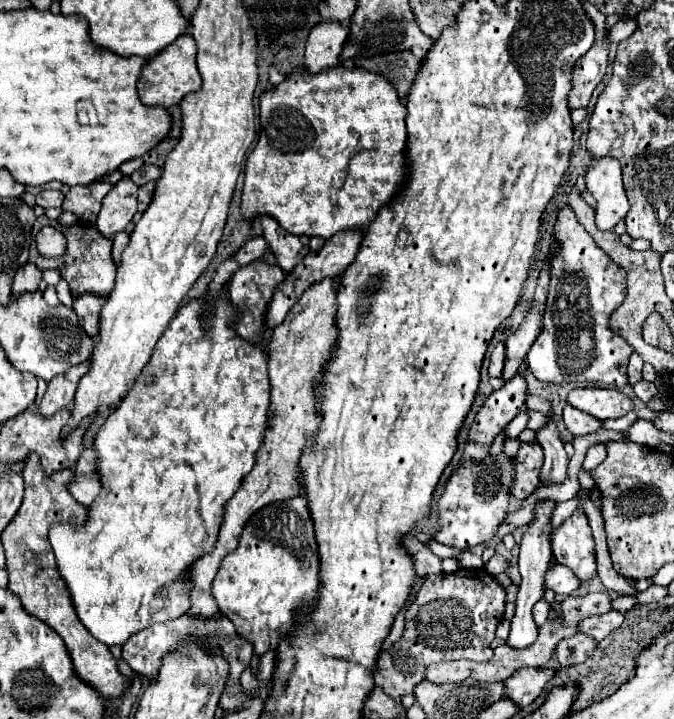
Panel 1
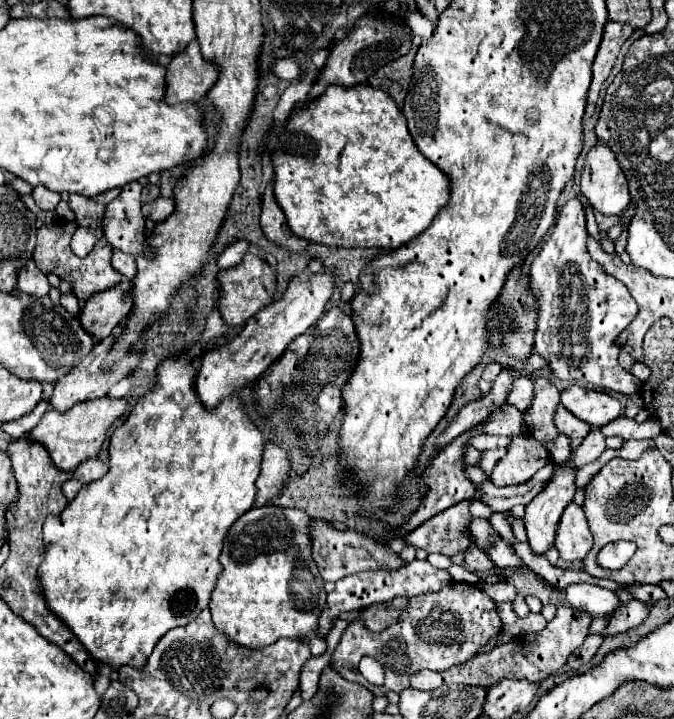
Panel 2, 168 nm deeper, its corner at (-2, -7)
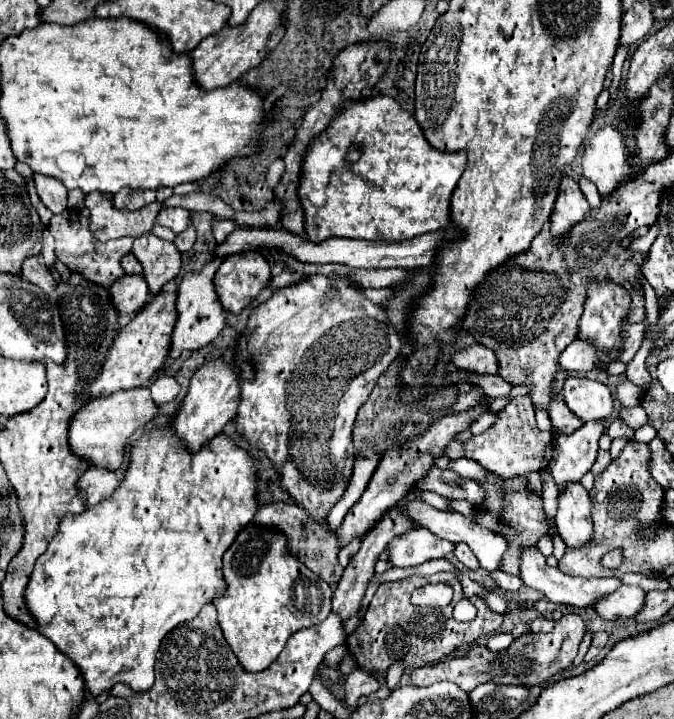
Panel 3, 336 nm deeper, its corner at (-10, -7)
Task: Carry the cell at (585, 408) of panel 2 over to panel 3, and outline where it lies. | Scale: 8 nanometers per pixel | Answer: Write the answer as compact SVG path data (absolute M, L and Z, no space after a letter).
M569 377L563 389L563 401L581 421L605 421L613 413L611 389L587 377Z

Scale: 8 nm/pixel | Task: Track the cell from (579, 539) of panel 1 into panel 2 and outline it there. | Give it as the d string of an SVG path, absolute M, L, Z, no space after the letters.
M571 503L567 511L563 511L563 519L559 523L555 539L555 549L559 551L565 563L581 563L591 547L593 535L589 531L587 517L581 507Z

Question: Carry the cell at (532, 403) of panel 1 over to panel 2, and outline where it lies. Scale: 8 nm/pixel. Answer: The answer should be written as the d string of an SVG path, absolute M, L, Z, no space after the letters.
M519 377L509 391L509 405L515 405L519 411L527 411L533 403L533 381L529 377Z

